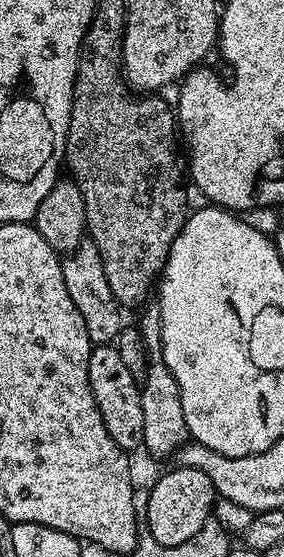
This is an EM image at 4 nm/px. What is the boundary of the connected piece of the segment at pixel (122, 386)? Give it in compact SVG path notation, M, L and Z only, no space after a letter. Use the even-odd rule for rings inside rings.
M112 344L95 345L88 363L88 377L90 378L90 390L94 394L94 402L98 406L98 414L102 414L102 422L106 422L106 434L110 434L110 438L114 438L114 442L119 448L139 449L144 442L140 384L122 362L119 347Z

